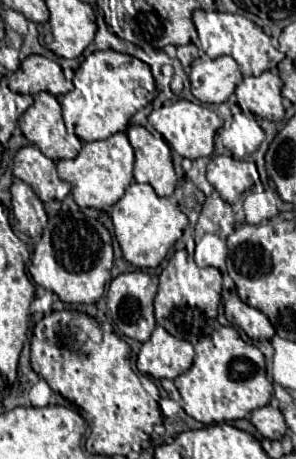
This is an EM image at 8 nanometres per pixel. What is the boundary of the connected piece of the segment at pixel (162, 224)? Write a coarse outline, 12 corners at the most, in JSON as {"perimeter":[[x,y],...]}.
{"perimeter":[[131,182],[111,220],[123,256],[157,268],[187,226],[173,198]]}

